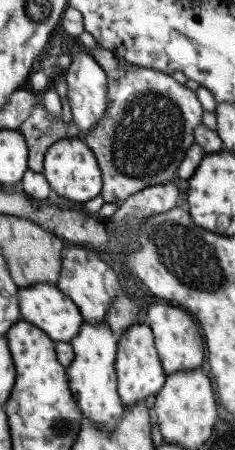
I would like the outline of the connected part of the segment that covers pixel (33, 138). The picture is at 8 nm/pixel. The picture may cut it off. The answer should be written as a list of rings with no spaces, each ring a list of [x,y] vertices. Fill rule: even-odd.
[[[35,102],[31,114],[18,128],[28,149],[27,169],[41,173],[43,157],[49,146],[60,139],[79,138],[79,131],[73,119],[66,124],[61,117],[49,115],[42,102]]]

